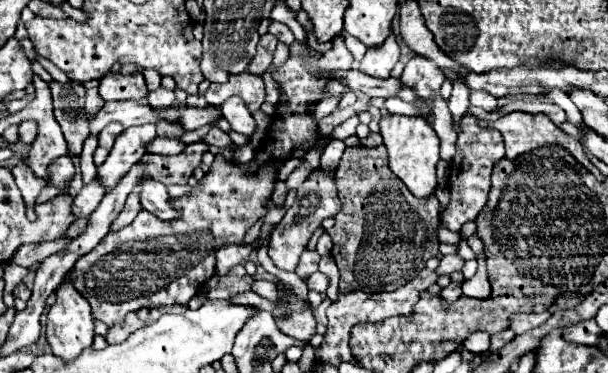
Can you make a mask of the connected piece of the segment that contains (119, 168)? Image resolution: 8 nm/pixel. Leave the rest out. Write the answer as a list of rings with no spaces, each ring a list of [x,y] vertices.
[[[143,124],[143,126],[131,126],[127,128],[113,144],[113,150],[109,158],[97,168],[105,192],[111,192],[111,188],[119,182],[119,178],[143,158],[145,148],[151,144],[151,140],[157,136],[155,124]]]

